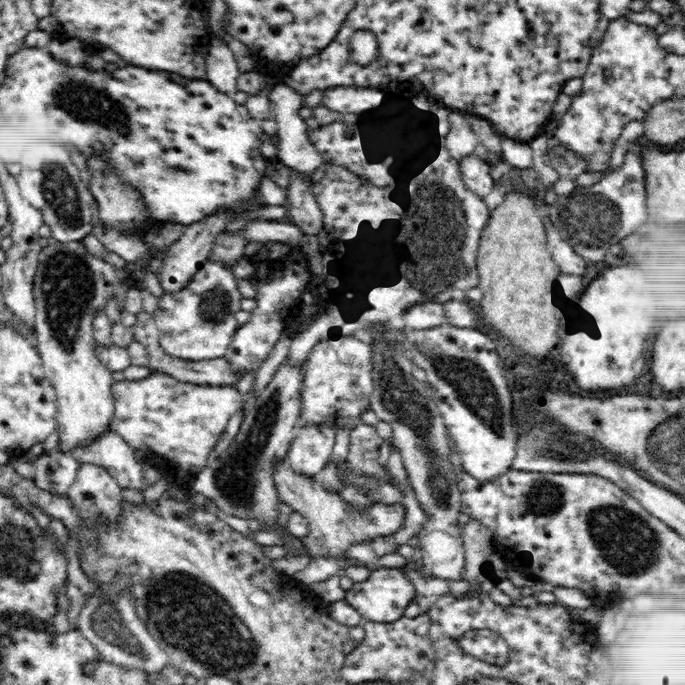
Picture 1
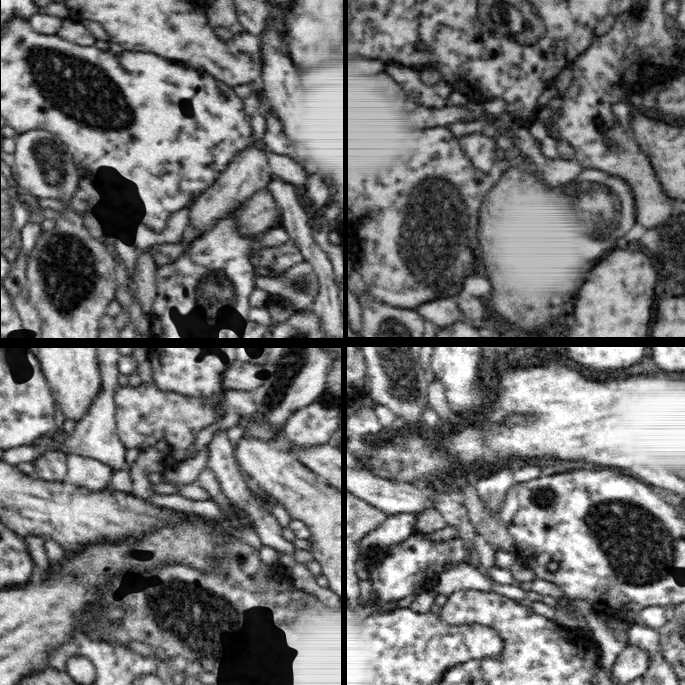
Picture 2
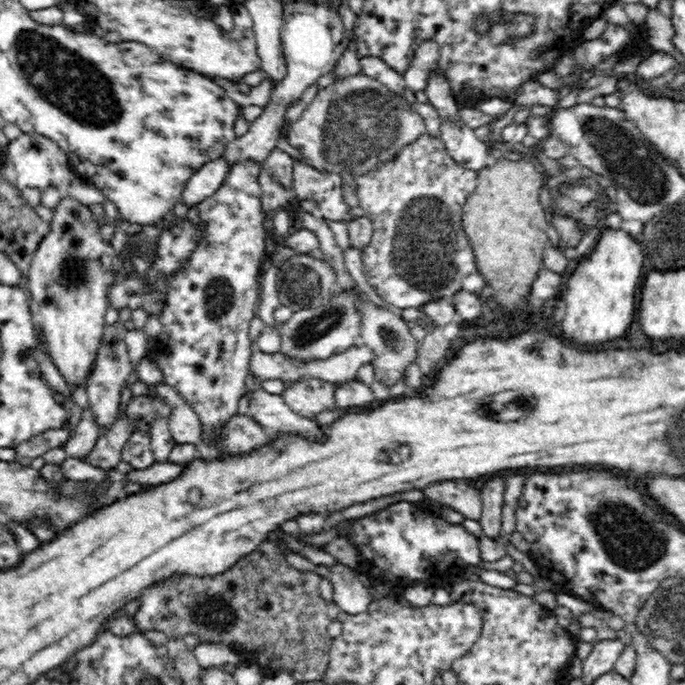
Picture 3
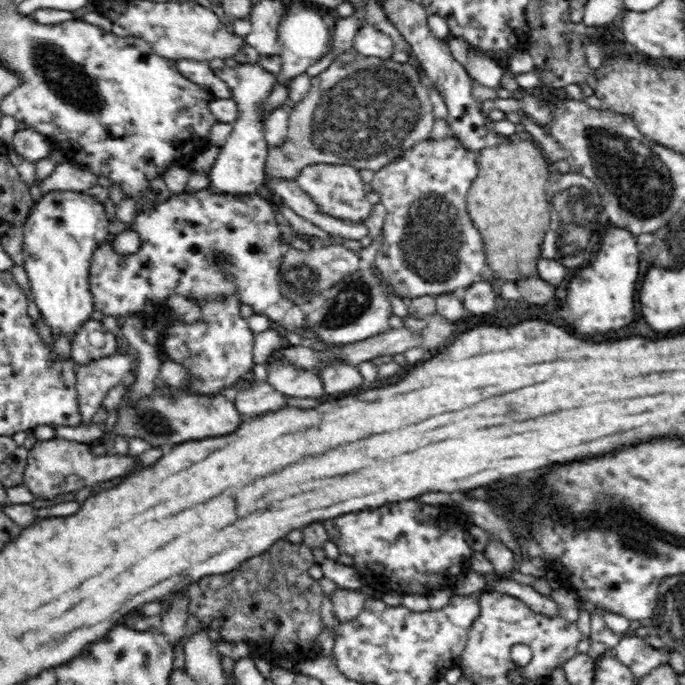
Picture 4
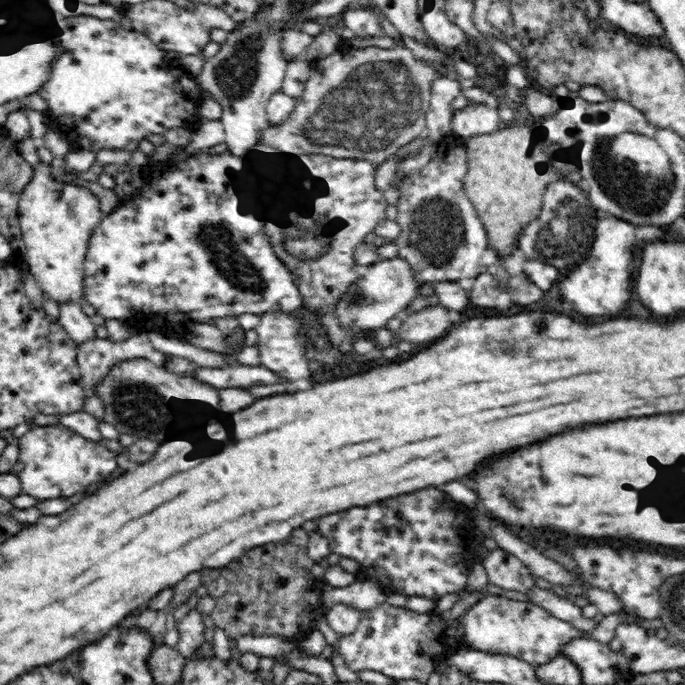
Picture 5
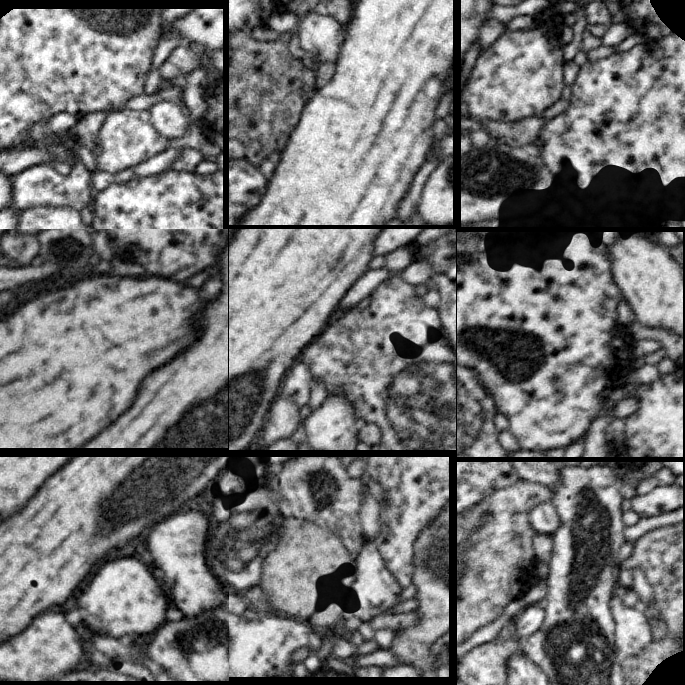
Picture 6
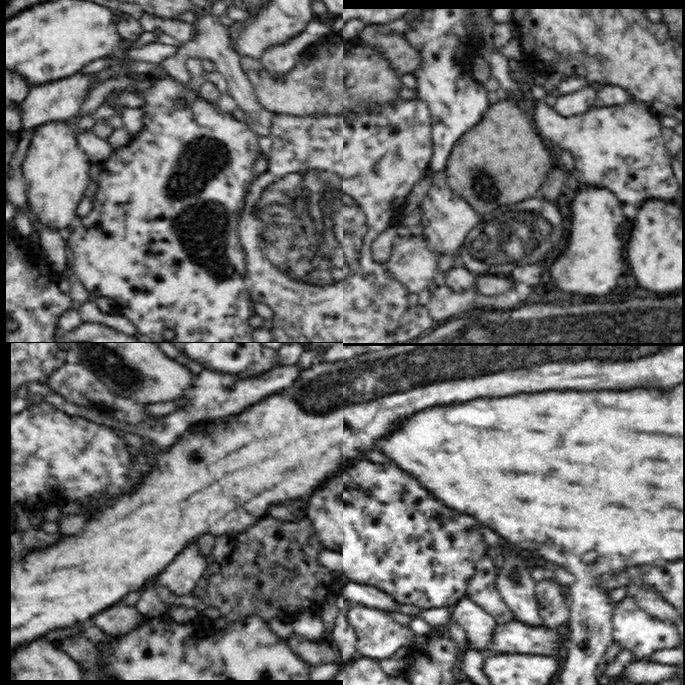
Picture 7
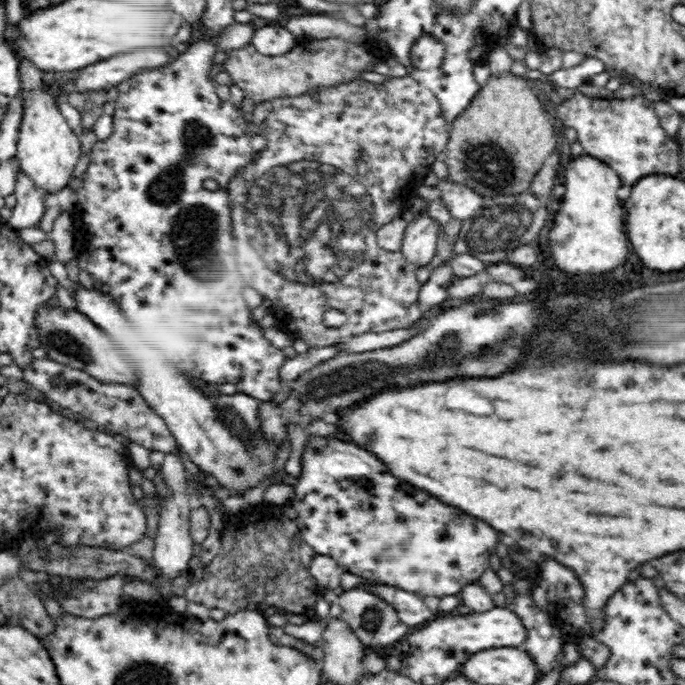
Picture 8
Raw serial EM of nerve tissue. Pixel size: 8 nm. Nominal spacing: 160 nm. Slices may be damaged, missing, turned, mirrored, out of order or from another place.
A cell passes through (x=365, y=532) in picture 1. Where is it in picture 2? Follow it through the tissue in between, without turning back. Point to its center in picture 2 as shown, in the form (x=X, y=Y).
(x=334, y=520)

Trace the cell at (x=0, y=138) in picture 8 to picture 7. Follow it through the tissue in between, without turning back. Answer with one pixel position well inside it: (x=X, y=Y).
(x=60, y=101)

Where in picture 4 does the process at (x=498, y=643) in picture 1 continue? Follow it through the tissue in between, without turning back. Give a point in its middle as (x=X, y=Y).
(x=399, y=650)

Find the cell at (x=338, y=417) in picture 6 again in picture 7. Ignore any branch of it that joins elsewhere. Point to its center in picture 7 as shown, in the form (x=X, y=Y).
(x=412, y=263)

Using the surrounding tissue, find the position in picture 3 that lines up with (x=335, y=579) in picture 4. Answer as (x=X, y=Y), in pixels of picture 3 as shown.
(x=336, y=574)

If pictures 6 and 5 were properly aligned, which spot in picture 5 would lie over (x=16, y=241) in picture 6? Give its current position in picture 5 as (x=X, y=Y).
(x=553, y=608)

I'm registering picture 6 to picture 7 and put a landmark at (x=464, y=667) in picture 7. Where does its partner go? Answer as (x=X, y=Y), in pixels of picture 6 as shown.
(x=47, y=163)

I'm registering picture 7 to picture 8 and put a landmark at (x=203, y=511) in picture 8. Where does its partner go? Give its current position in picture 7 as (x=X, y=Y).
(x=214, y=505)

